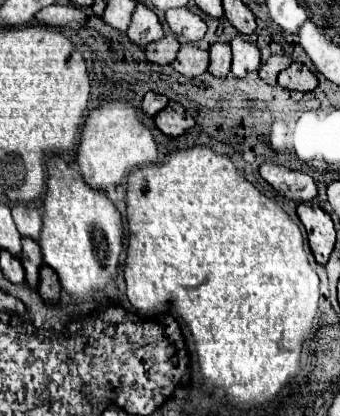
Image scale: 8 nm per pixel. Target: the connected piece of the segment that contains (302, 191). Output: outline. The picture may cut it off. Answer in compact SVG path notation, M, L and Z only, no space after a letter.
M261 165L259 167L261 177L285 199L297 201L297 203L309 203L317 197L317 187L311 175L291 171L279 165Z

